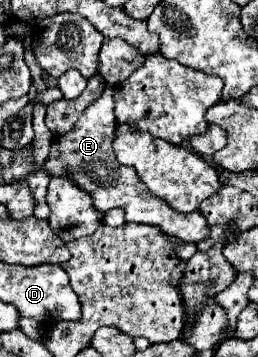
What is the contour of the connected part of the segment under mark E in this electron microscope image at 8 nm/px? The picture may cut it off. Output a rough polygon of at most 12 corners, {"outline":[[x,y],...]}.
{"outline":[[112,87],[56,137],[44,171],[68,175],[106,213],[196,243],[202,213],[178,213],[116,161]]}

